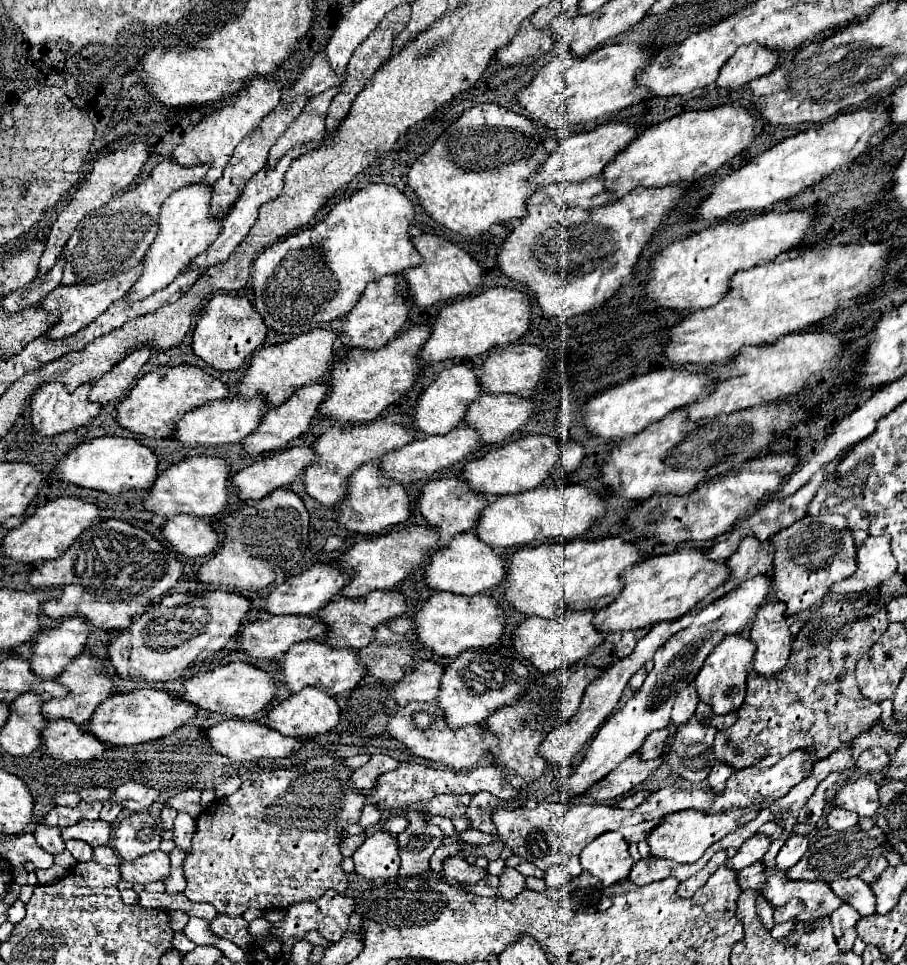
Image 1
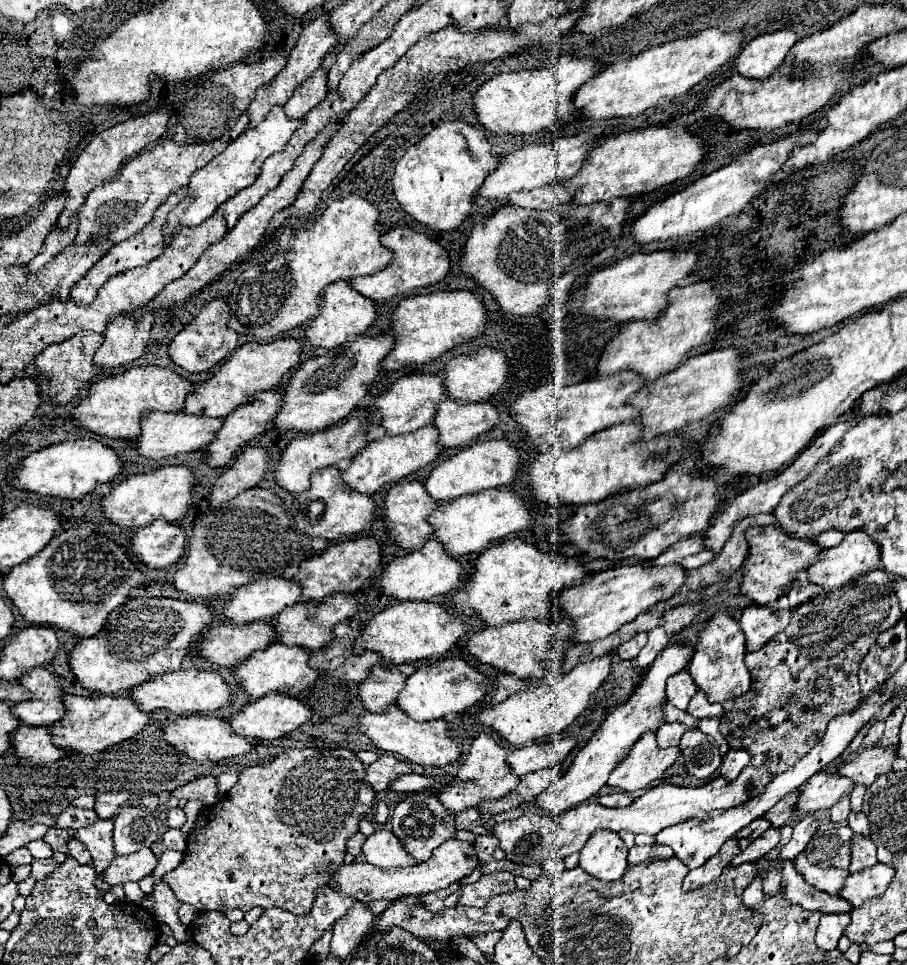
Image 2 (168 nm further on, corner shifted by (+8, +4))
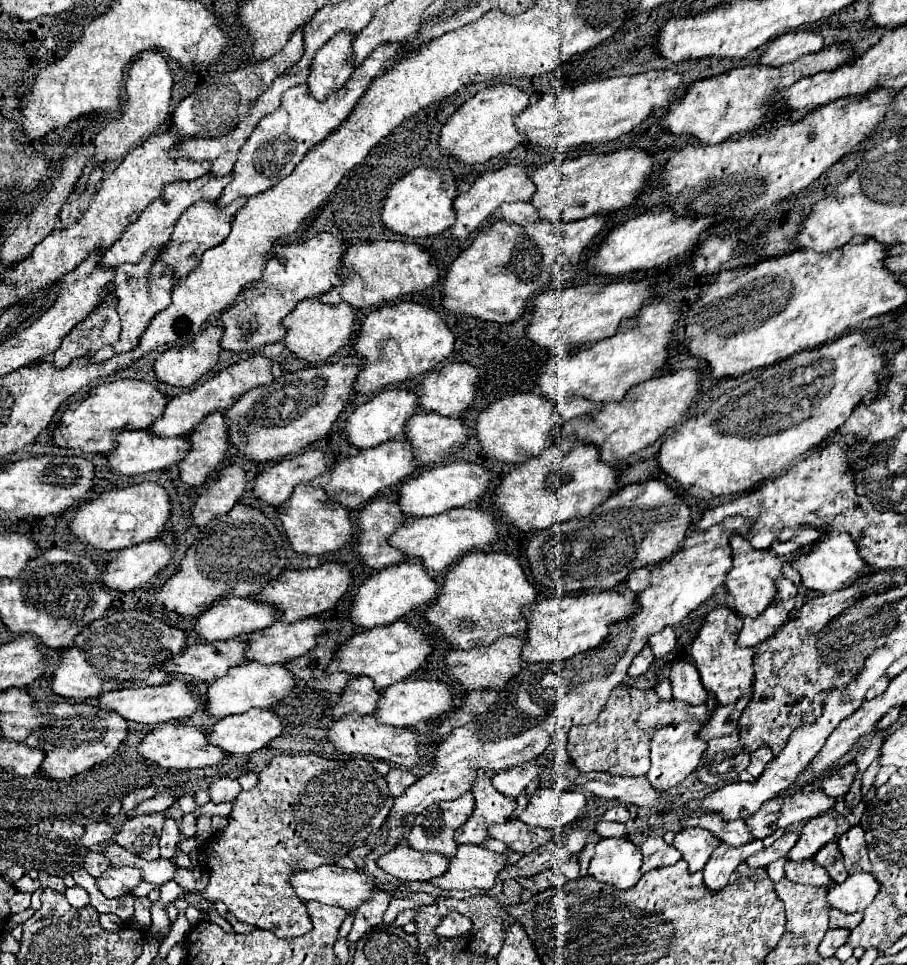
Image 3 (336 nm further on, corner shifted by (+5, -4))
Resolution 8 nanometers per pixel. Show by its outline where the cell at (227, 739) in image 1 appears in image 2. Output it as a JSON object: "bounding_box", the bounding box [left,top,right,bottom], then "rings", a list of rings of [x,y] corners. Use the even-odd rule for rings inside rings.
{"bounding_box":[162,715,254,761],"rings":[[[188,715],[188,717],[176,717],[168,721],[162,729],[162,739],[174,747],[178,753],[194,759],[194,761],[222,761],[226,757],[236,757],[254,747],[250,739],[244,739],[236,735],[230,729],[230,723],[226,719],[210,717],[210,715]]]}

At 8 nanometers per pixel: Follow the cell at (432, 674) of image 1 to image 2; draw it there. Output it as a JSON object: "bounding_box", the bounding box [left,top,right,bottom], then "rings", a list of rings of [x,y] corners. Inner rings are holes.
{"bounding_box":[358,665,406,713],"rings":[[[376,665],[370,669],[368,677],[358,683],[358,697],[370,713],[380,713],[396,701],[404,683],[406,675],[398,667],[384,669],[382,665]]]}

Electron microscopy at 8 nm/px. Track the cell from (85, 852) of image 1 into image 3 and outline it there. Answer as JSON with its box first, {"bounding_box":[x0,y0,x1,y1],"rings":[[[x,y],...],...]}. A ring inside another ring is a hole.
{"bounding_box":[83,851,107,877],"rings":[[[89,851],[89,853],[85,855],[85,863],[83,863],[83,867],[87,869],[89,875],[99,877],[99,875],[107,869],[107,861],[103,861],[103,855],[101,855],[101,853],[93,853],[93,851]]]}

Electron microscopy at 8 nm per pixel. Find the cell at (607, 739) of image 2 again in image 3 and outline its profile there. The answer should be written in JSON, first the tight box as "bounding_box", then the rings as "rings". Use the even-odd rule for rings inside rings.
{"bounding_box":[519,789,585,829],"rings":[[[537,789],[527,809],[519,815],[519,819],[533,827],[561,829],[573,823],[583,809],[585,809],[585,799],[577,791]]]}

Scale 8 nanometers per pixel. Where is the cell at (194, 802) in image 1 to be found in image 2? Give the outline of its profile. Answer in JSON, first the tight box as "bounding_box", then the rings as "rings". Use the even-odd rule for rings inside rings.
{"bounding_box":[174,775,218,805],"rings":[[[204,775],[200,779],[194,779],[182,787],[178,787],[174,793],[178,799],[200,799],[204,805],[214,805],[218,797],[218,779],[214,775]]]}

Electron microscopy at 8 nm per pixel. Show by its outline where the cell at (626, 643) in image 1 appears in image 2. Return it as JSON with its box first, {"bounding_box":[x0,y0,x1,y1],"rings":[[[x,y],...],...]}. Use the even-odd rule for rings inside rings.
{"bounding_box":[618,633,646,659],"rings":[[[638,633],[630,641],[626,641],[624,645],[618,647],[618,657],[620,659],[634,659],[644,645],[646,645],[646,633]]]}

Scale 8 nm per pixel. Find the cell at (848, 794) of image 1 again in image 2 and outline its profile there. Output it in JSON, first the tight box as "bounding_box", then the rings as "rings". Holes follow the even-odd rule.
{"bounding_box":[796,771,854,813],"rings":[[[820,771],[820,773],[812,775],[800,787],[800,797],[798,797],[796,809],[804,811],[804,813],[830,809],[842,795],[850,795],[852,789],[854,789],[854,783],[850,779]]]}

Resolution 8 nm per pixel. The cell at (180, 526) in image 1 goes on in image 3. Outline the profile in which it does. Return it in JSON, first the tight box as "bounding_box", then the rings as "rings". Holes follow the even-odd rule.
{"bounding_box":[103,537,171,591],"rings":[[[157,537],[141,541],[111,555],[107,569],[103,571],[103,583],[111,589],[131,591],[151,581],[171,561],[171,549]]]}

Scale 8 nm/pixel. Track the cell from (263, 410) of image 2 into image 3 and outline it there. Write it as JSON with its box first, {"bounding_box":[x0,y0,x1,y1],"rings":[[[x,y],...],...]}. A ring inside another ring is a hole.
{"bounding_box":[179,411,231,487],"rings":[[[223,411],[207,415],[191,433],[191,443],[191,453],[179,461],[179,473],[187,485],[197,487],[203,485],[229,455],[231,441]]]}

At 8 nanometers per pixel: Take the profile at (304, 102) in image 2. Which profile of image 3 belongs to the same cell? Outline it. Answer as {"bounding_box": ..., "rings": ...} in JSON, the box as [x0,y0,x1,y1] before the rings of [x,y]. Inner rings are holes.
{"bounding_box":[307,33,355,101],"rings":[[[337,33],[315,57],[307,87],[309,95],[317,101],[325,101],[335,95],[341,85],[347,83],[351,75],[351,65],[347,65],[347,57],[351,57],[351,41],[355,37],[347,37],[345,33]]]}

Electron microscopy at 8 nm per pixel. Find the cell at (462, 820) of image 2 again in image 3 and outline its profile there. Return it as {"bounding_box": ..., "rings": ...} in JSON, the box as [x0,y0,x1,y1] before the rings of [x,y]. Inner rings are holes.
{"bounding_box":[489,819,557,853],"rings":[[[511,819],[511,821],[501,823],[501,825],[491,825],[489,835],[491,835],[491,839],[503,841],[513,851],[531,853],[539,845],[547,843],[553,835],[557,835],[557,831],[531,827],[519,819]]]}

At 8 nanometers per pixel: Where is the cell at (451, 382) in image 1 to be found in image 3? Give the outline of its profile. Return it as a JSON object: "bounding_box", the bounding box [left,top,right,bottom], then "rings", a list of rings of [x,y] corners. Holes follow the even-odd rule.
{"bounding_box":[347,389,419,449],"rings":[[[389,389],[379,393],[375,399],[367,401],[365,405],[357,407],[349,419],[347,419],[347,435],[349,441],[359,447],[359,449],[367,449],[367,447],[375,447],[381,445],[385,441],[401,441],[405,439],[405,425],[407,421],[417,415],[419,409],[419,397],[417,393],[411,393],[407,389]]]}

